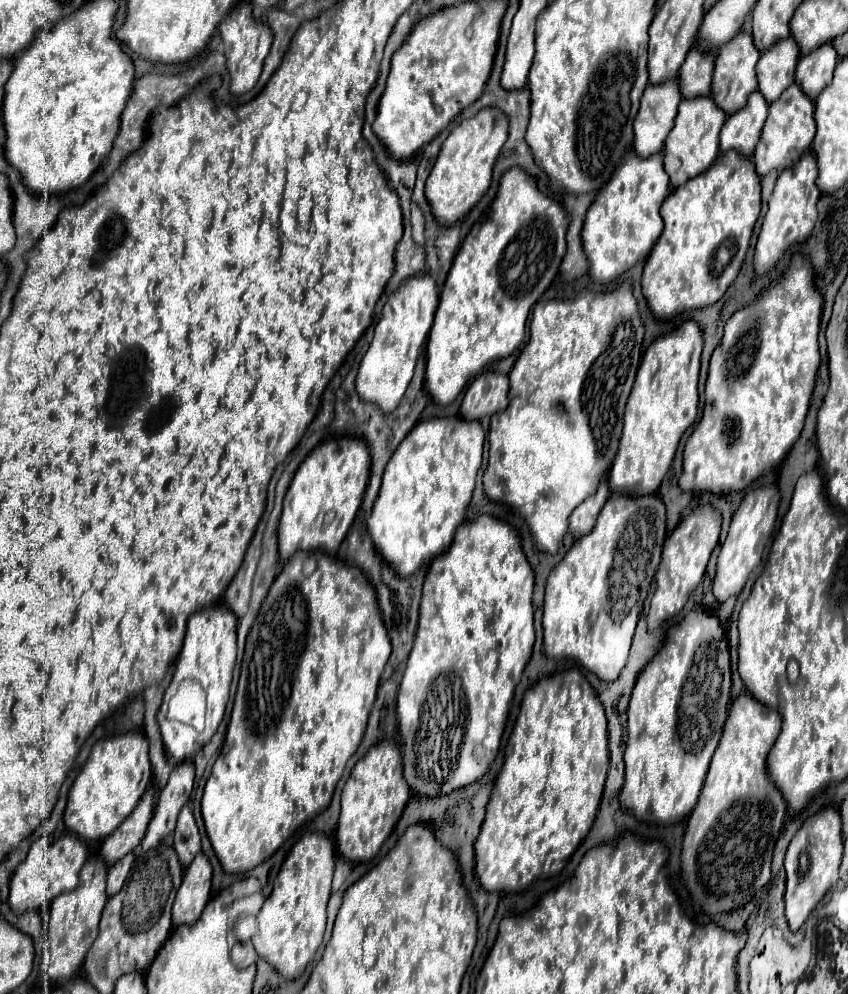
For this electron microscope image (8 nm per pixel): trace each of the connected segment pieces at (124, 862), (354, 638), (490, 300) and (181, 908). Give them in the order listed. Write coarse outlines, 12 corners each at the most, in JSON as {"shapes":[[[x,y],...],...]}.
{"shapes":[[[134,854],[108,868],[108,896],[126,882]],[[298,552],[202,798],[234,874],[330,804],[392,646],[360,568]],[[520,168],[468,232],[426,344],[454,402],[522,344],[566,252],[564,208]],[[198,852],[186,868],[172,926],[194,924],[212,892],[212,866]]]}

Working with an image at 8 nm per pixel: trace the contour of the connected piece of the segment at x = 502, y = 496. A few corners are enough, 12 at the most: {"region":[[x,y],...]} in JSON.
{"region":[[628,282],[538,302],[484,492],[554,554],[642,358]]}

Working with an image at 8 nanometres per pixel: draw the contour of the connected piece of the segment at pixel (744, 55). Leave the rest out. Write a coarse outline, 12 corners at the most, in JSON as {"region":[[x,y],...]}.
{"region":[[738,34],[716,56],[710,96],[728,114],[756,90],[760,50]]}

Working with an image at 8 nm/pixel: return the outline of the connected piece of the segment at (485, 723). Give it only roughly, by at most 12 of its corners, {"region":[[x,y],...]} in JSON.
{"region":[[458,526],[396,698],[404,776],[492,766],[534,646],[516,530]]}

